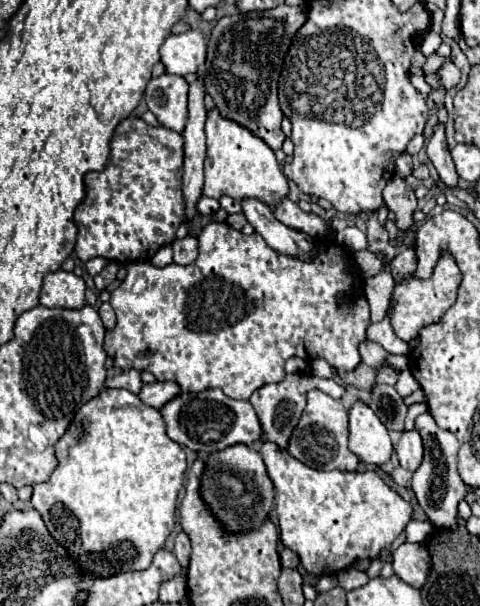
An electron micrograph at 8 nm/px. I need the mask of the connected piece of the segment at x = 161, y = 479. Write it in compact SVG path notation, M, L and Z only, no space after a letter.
M104 389L74 415L68 431L56 443L58 467L46 483L34 485L32 507L40 511L52 537L64 545L84 573L108 577L122 571L146 569L174 529L176 497L184 485L186 453L166 435L158 409L148 407L126 389Z

